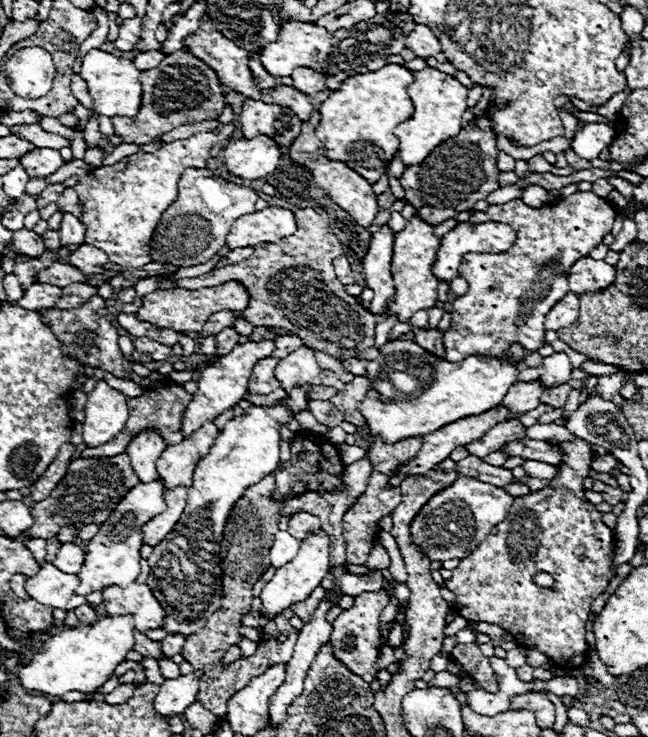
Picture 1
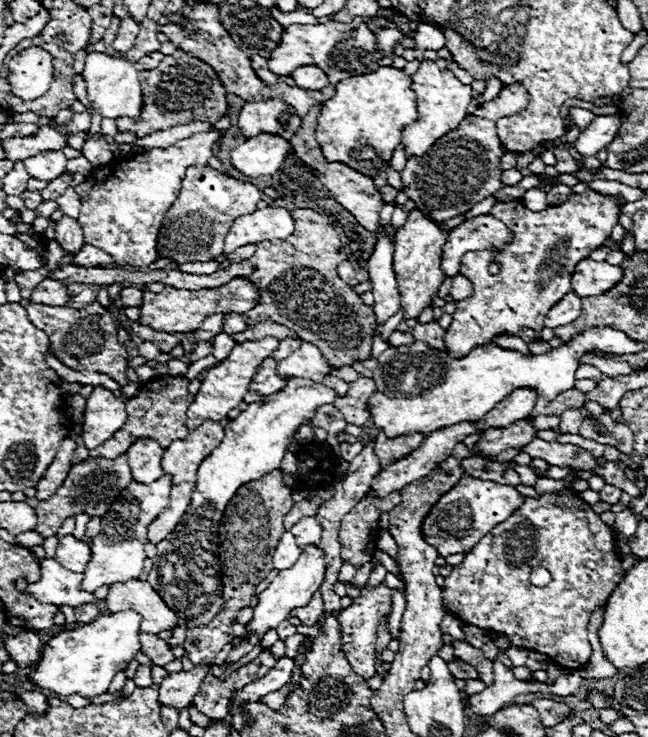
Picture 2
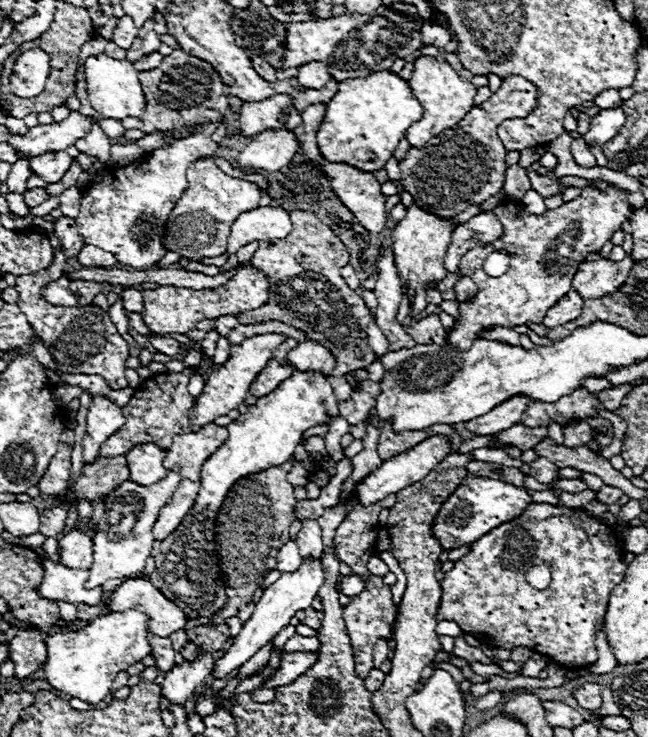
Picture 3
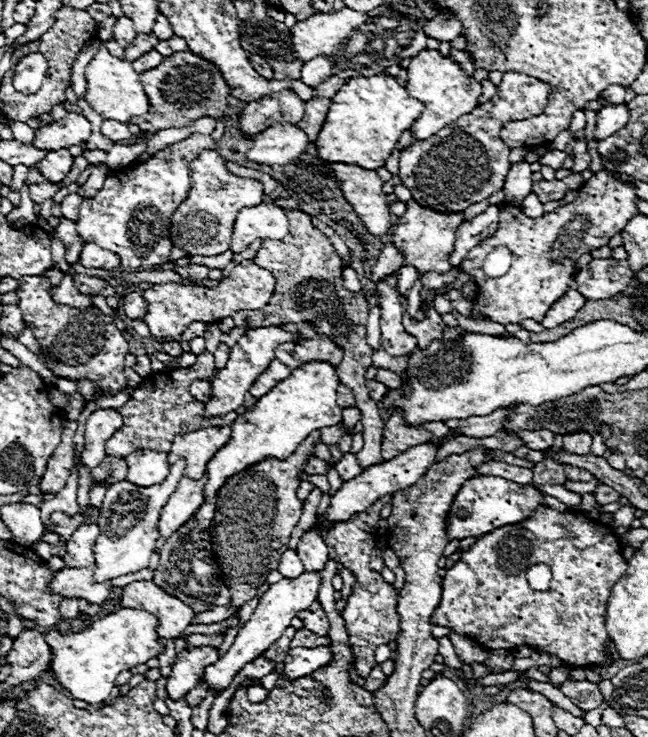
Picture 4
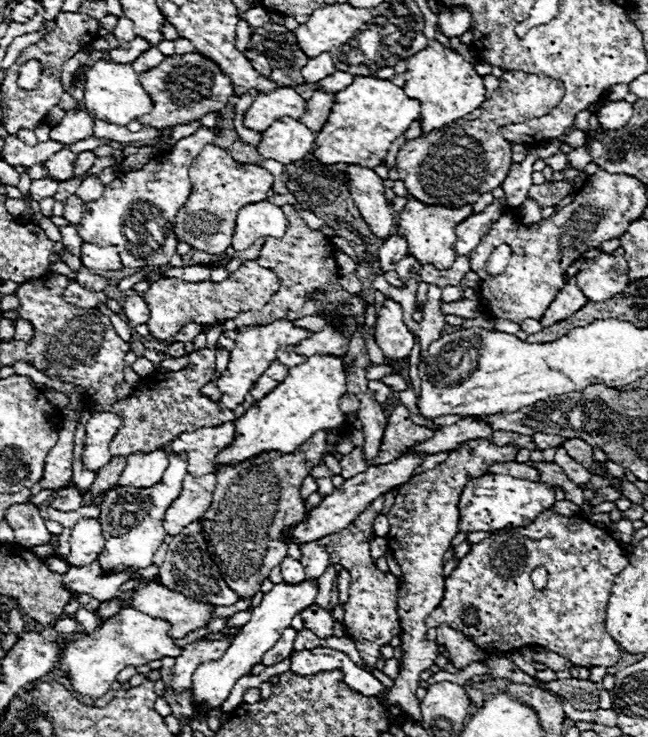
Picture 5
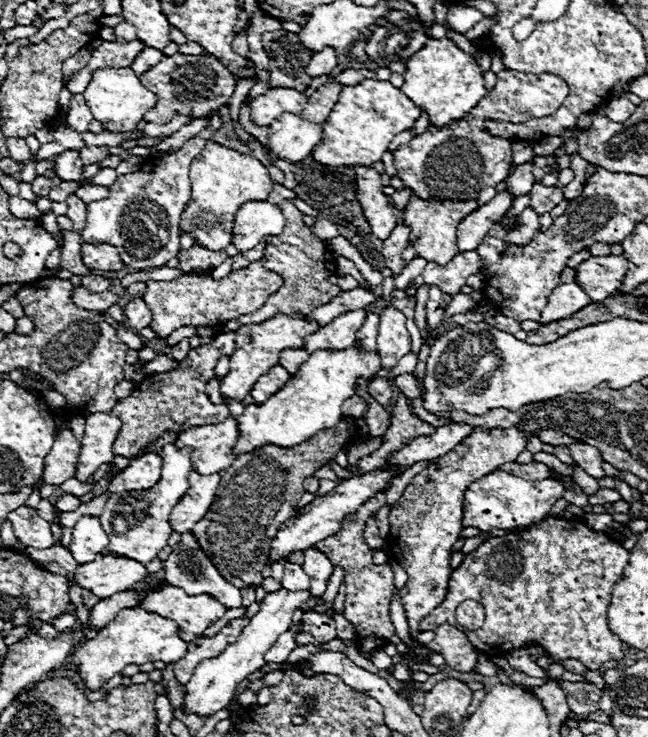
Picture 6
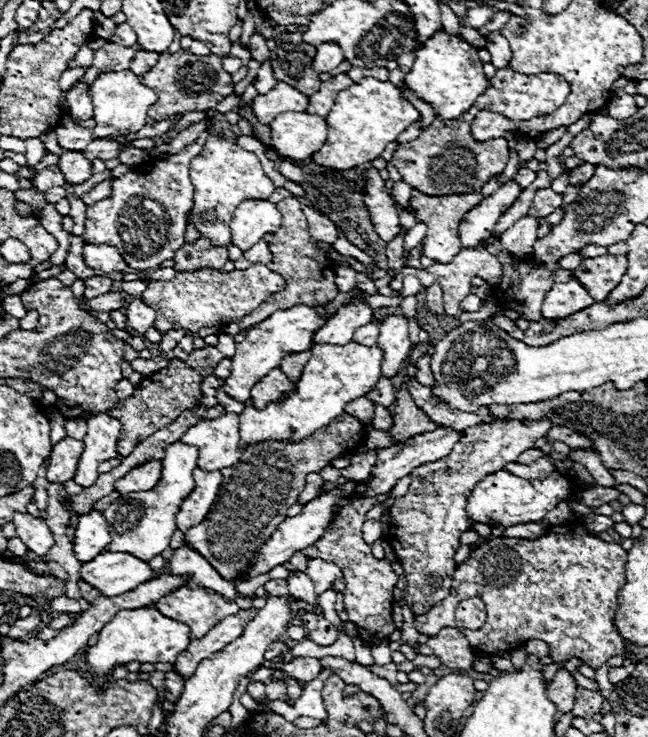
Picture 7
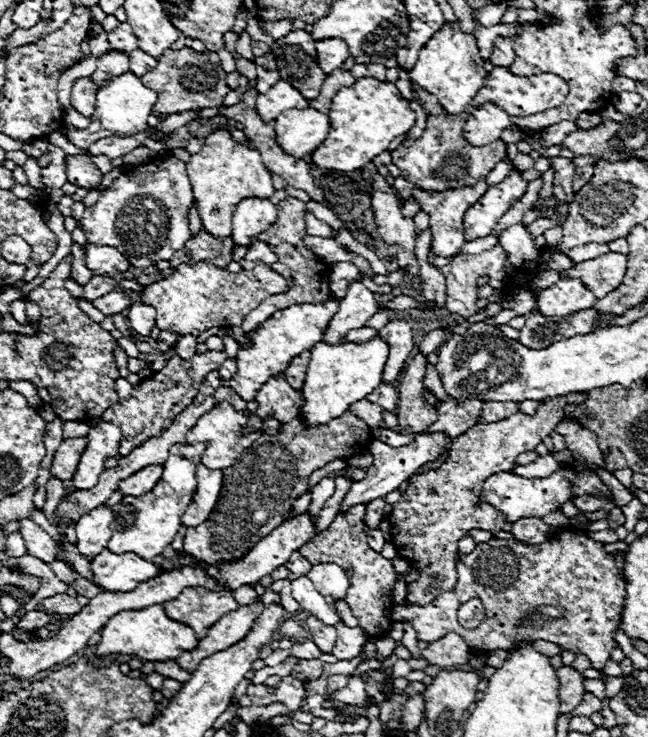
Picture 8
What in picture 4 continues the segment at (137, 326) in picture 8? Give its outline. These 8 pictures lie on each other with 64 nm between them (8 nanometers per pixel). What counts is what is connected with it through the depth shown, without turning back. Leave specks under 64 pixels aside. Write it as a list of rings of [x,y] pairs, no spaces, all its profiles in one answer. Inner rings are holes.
[[[130,292],[124,296],[124,304],[122,304],[122,312],[128,318],[142,318],[146,314],[146,300],[142,298],[140,292]]]

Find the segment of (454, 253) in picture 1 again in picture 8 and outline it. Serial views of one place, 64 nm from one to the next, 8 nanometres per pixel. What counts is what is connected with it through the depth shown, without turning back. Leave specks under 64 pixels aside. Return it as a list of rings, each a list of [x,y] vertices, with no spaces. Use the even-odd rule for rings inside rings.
[[[512,170],[498,186],[488,188],[486,194],[464,214],[464,240],[472,242],[476,238],[488,236],[504,212],[522,198],[526,192],[526,180]]]

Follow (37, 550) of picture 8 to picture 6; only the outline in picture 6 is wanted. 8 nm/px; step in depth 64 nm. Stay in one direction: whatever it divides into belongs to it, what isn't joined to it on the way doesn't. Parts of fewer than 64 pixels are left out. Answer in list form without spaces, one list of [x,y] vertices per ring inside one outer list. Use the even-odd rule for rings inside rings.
[[[20,506],[8,514],[8,522],[14,528],[14,534],[22,546],[32,548],[50,548],[54,544],[54,536],[50,532],[50,524],[38,516],[36,510],[28,506]]]

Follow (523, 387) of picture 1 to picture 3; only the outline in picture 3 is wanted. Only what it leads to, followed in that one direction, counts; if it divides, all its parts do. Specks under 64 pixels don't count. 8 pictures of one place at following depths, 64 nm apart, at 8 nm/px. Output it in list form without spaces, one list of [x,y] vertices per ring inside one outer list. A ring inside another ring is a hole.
[[[512,396],[504,404],[492,408],[492,412],[480,416],[480,420],[470,420],[466,424],[466,428],[480,436],[502,432],[502,430],[514,426],[522,418],[522,414],[526,412],[530,402],[532,402],[532,398],[528,398],[528,396]]]

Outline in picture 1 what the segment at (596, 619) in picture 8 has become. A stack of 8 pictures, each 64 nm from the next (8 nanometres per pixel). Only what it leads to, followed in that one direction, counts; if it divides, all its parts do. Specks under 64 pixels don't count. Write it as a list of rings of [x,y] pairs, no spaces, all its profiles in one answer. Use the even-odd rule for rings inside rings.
[[[574,438],[570,442],[548,442],[562,452],[558,476],[554,476],[546,488],[530,492],[526,496],[516,496],[510,508],[510,514],[504,522],[496,524],[486,536],[484,544],[472,556],[460,560],[458,568],[452,570],[452,578],[446,582],[446,588],[456,594],[454,612],[462,614],[466,620],[488,622],[510,632],[522,646],[536,646],[542,654],[552,658],[558,666],[582,666],[588,654],[584,640],[584,626],[590,614],[590,606],[598,594],[606,588],[610,576],[616,572],[610,568],[614,556],[614,532],[602,522],[602,512],[596,510],[584,498],[582,482],[588,478],[594,462],[594,452],[588,442]],[[538,572],[552,574],[556,588],[542,588],[534,584]]]

